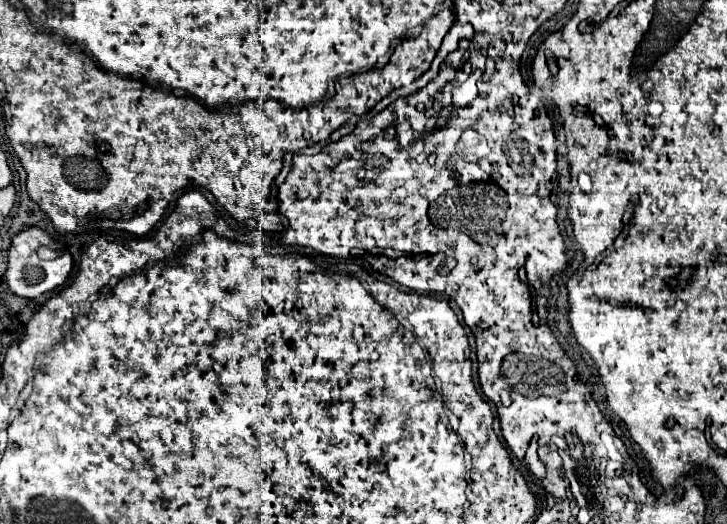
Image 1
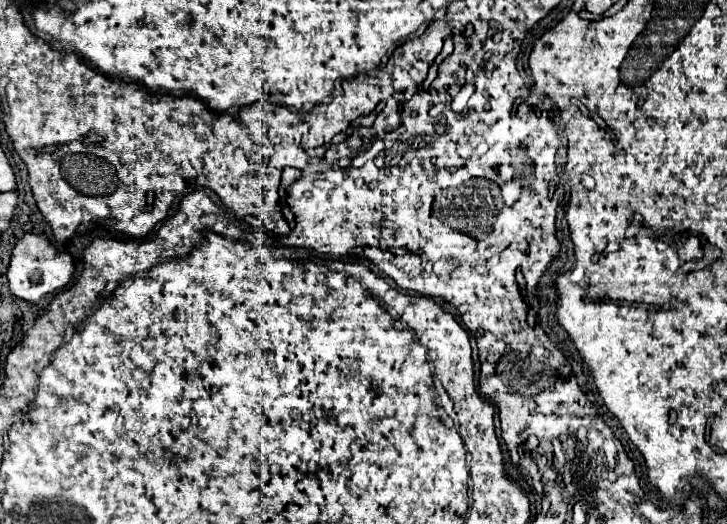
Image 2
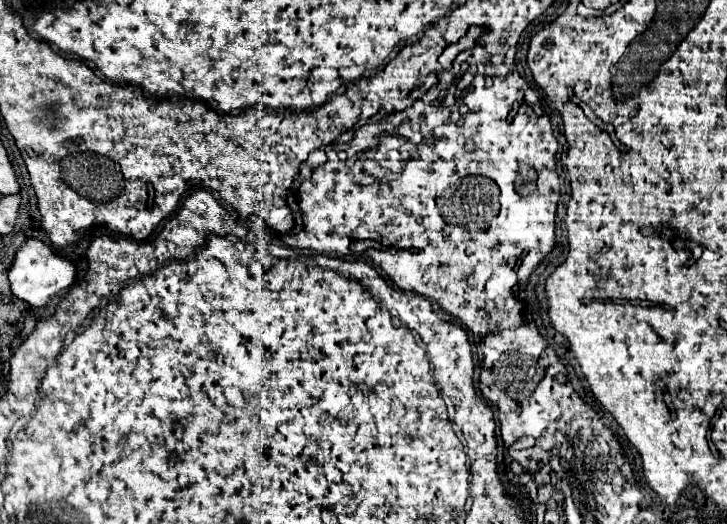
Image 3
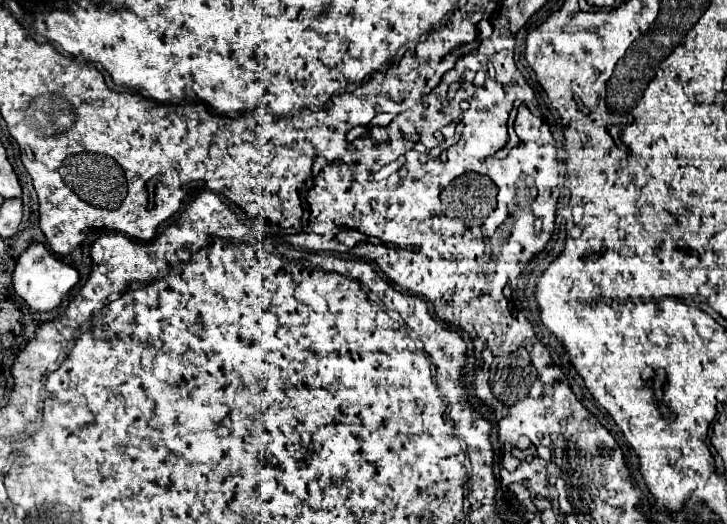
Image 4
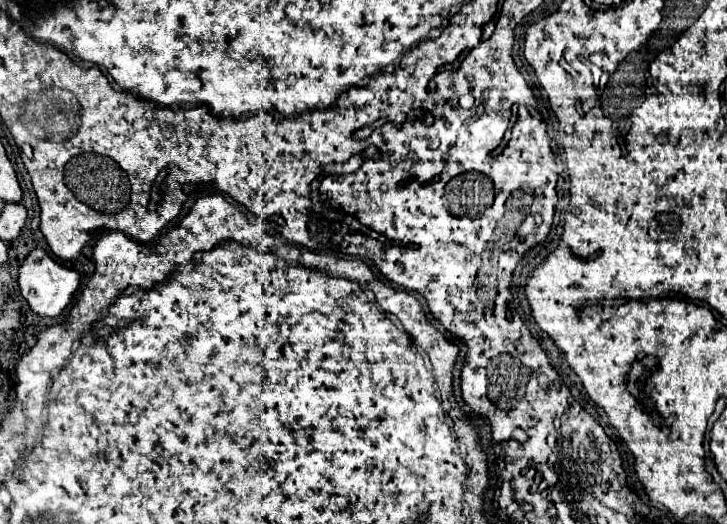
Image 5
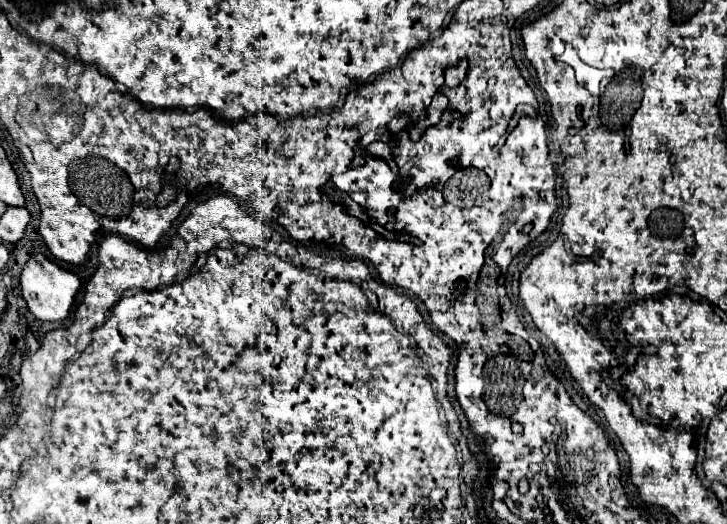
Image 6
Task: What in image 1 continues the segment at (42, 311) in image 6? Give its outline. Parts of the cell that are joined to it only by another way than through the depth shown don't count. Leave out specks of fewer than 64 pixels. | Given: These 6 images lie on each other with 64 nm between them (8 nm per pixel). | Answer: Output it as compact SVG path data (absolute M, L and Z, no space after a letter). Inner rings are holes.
M28 228L24 232L20 232L18 236L14 236L12 240L12 246L8 250L8 270L6 270L6 282L10 286L10 290L16 294L16 296L22 296L22 298L28 298L28 300L36 300L40 298L42 294L46 292L52 292L56 290L58 286L62 286L68 276L70 276L70 270L72 270L72 256L68 250L62 250L62 256L60 258L54 258L54 260L42 260L38 258L38 248L40 246L48 246L52 250L58 250L60 244L54 242L44 230L40 228Z

